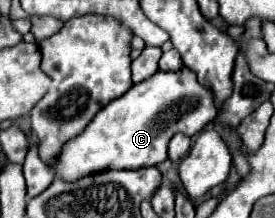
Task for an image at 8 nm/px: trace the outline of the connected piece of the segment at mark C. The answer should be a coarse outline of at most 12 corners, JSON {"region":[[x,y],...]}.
{"region":[[159,71],[101,109],[51,171],[77,181],[167,159],[211,123],[193,71]]}

